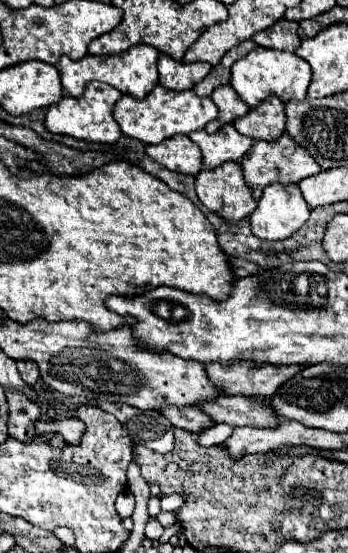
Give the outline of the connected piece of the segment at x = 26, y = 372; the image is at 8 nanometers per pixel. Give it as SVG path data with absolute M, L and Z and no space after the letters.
M17 361L17 369L19 369L23 381L25 381L29 387L35 387L37 377L39 377L39 369L37 369L37 365L31 363L31 361Z

